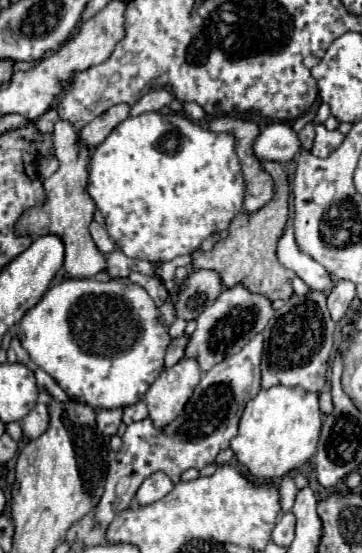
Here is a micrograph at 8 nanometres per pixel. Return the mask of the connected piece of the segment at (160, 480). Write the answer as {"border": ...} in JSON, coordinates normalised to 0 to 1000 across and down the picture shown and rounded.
{"border":[[[431,852],[409,866],[398,866],[398,873],[387,877],[387,884],[376,888],[376,906],[387,913],[431,910],[448,899],[459,899],[475,888],[475,881],[481,881],[481,873],[464,866],[464,859],[448,852]]]}

